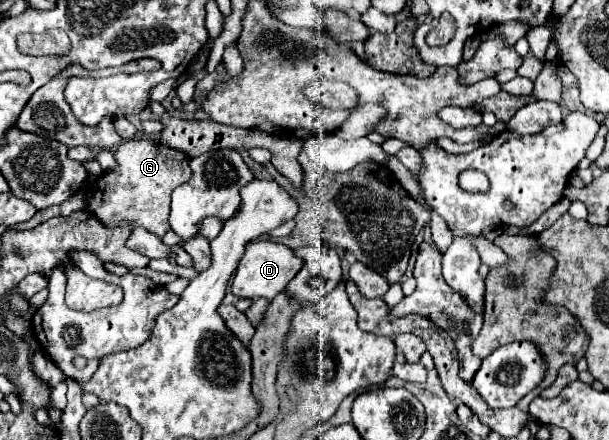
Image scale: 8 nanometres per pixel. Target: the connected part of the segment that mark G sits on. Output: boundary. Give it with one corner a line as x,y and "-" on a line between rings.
132,139
120,143
116,151
116,161
120,163
120,167
106,173
106,183
90,189
86,209
108,227
134,223
136,227
144,227
150,233
162,237
170,229
170,195
178,185
190,179
188,157
182,151
152,143
148,139

